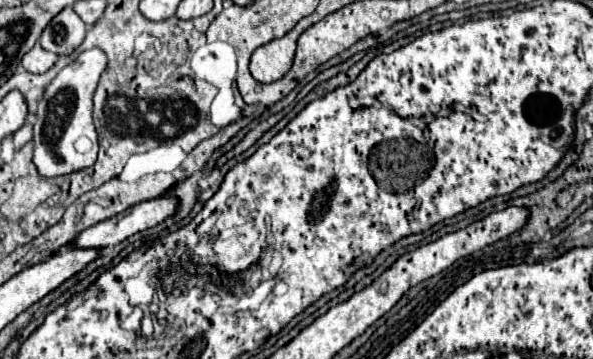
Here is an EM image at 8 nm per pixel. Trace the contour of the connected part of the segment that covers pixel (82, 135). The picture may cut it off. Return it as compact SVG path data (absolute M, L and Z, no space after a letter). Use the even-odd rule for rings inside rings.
M89 49L63 67L47 85L33 125L33 165L43 177L61 177L91 167L97 161L99 137L93 125L93 93L101 73L107 67L107 55L101 49Z

